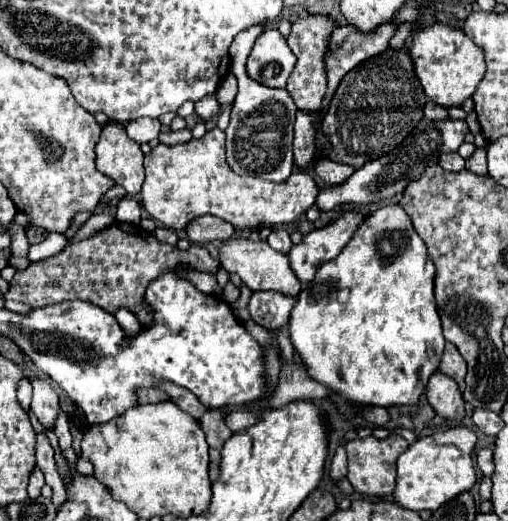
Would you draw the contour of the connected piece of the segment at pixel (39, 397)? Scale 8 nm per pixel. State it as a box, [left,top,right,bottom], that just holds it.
[30,380,60,432]

